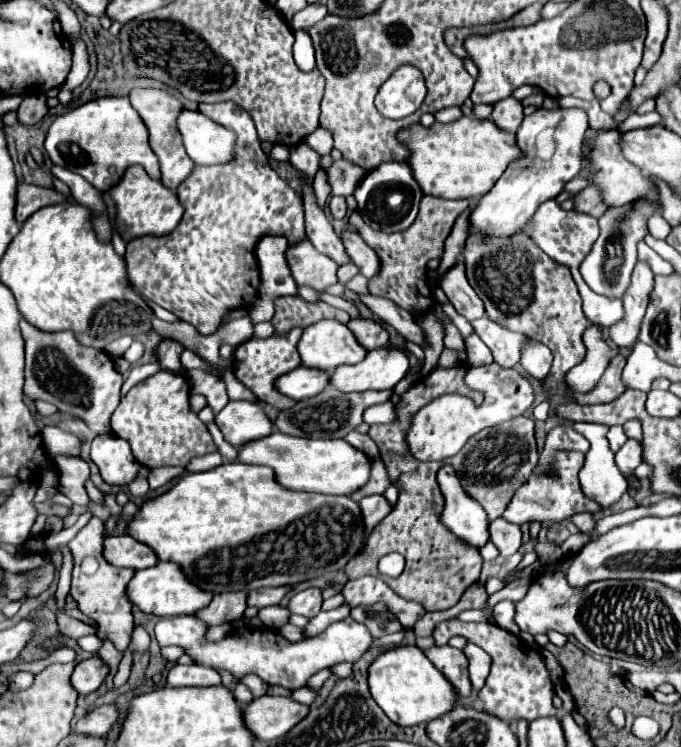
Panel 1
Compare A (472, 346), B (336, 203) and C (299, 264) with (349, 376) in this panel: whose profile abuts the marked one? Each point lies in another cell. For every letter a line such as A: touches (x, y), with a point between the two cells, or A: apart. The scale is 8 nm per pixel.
A: apart
B: apart
C: apart

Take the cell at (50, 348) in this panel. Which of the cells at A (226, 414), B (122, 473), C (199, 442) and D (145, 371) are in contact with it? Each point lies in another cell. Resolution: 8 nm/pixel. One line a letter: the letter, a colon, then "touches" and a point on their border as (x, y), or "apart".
A: apart
B: touches (104, 433)
C: touches (113, 414)
D: touches (121, 386)

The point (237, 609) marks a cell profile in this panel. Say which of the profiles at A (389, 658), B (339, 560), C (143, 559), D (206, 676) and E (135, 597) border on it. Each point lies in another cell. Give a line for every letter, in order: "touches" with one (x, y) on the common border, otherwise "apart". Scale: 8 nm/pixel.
A: apart
B: touches (231, 591)
C: apart
D: apart
E: touches (206, 606)

